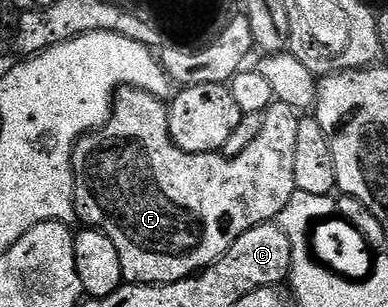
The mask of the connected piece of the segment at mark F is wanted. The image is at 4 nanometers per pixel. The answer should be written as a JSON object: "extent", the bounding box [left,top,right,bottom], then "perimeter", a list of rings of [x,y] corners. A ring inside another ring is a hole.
{"extent":[71,87,301,285],"perimeter":[[[130,87],[120,88],[113,98],[111,107],[111,117],[99,129],[88,132],[75,145],[75,154],[71,162],[75,168],[75,216],[86,228],[96,229],[109,239],[113,239],[113,247],[121,255],[121,271],[123,272],[124,282],[128,285],[168,285],[177,283],[186,277],[193,277],[208,269],[214,261],[221,259],[245,231],[249,231],[258,225],[265,225],[274,222],[281,211],[293,199],[297,192],[295,180],[293,179],[293,159],[297,156],[297,127],[301,120],[300,114],[288,105],[272,103],[267,108],[266,113],[262,114],[263,130],[253,143],[241,155],[236,157],[225,157],[222,152],[218,153],[186,153],[177,148],[173,139],[169,135],[169,115],[168,106],[160,98],[154,97],[151,93],[146,93],[144,89],[133,89]]]}

